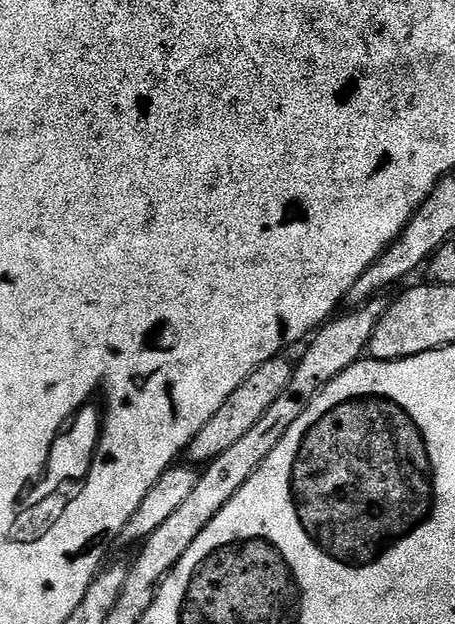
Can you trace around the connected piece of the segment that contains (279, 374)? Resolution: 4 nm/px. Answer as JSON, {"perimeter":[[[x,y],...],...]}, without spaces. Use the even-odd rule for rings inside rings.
{"perimeter":[[[283,356],[265,360],[265,364],[258,366],[245,380],[245,384],[241,384],[241,388],[237,388],[237,392],[233,392],[233,396],[229,396],[225,404],[221,404],[221,412],[217,412],[217,416],[213,416],[213,420],[209,420],[209,424],[205,424],[201,432],[197,432],[189,447],[189,455],[191,454],[192,458],[190,461],[206,464],[221,456],[221,452],[233,448],[233,444],[237,444],[237,440],[247,435],[261,421],[261,416],[269,412],[269,407],[275,403],[277,396],[281,396],[281,392],[289,388],[292,369],[292,363]]]}

